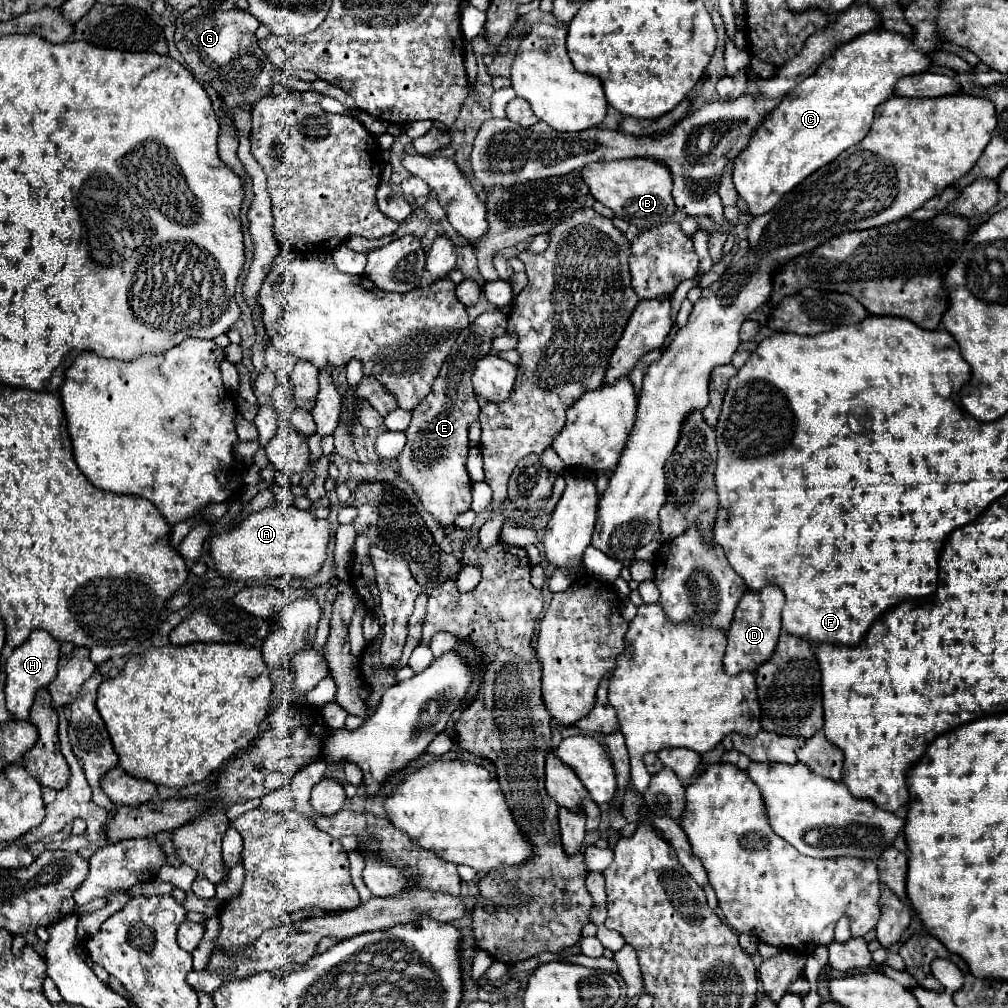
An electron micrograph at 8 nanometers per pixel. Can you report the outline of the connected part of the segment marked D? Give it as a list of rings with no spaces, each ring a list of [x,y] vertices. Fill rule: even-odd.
[[[767,585],[763,591],[745,591],[743,599],[735,609],[733,623],[727,631],[727,651],[725,651],[725,671],[737,675],[741,671],[755,673],[761,663],[773,655],[777,639],[781,633],[781,609],[785,605],[785,595],[777,585]]]

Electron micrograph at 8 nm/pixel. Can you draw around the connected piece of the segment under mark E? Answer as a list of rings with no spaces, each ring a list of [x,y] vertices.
[[[487,311],[457,337],[453,351],[445,359],[441,373],[433,383],[431,393],[413,409],[413,421],[405,431],[407,445],[397,457],[401,477],[411,483],[411,487],[421,497],[423,507],[441,525],[451,525],[457,515],[471,509],[471,479],[465,469],[469,451],[467,429],[469,423],[479,415],[479,403],[471,385],[471,373],[479,357],[487,357],[491,353],[493,339],[503,335],[505,329],[507,317],[503,317],[499,311]]]

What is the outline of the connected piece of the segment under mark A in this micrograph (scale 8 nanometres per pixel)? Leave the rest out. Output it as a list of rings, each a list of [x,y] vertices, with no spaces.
[[[275,503],[263,511],[247,515],[237,529],[215,535],[211,539],[211,555],[219,575],[233,581],[277,577],[309,579],[321,569],[327,557],[329,537],[331,527],[327,519],[317,519],[295,505],[281,507]]]

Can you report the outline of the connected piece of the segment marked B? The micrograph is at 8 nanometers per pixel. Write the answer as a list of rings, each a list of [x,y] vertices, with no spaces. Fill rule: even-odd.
[[[621,159],[621,161],[597,161],[589,163],[579,171],[581,179],[587,183],[589,193],[609,207],[615,217],[631,225],[661,225],[671,213],[675,213],[675,203],[671,197],[673,181],[669,169],[651,159]]]

